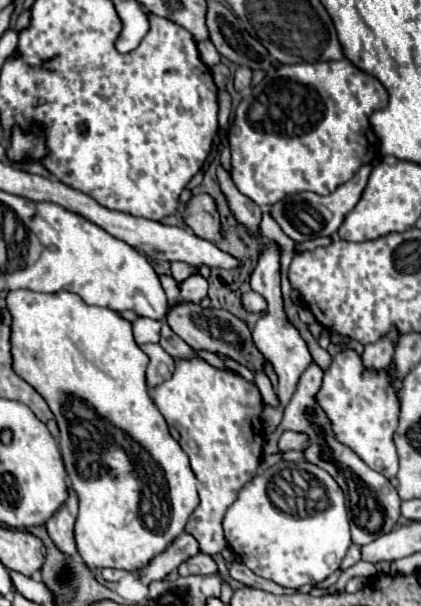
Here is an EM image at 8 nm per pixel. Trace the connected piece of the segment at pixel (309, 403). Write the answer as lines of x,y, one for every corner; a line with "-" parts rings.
311,362
311,366
301,374
297,390
285,408
281,428
305,432
309,436
309,448
305,450
305,460
327,470
337,480
337,484
343,488
349,518
351,518
353,544
365,546
367,542
373,542
381,534
389,534
397,526
397,520
401,516
401,510
399,510
401,498
399,498
397,490
393,488
393,484
383,474
371,470
351,448
343,446
341,442
337,442
333,438
331,422
315,400
315,394
321,386
321,378
323,378
323,370
315,362

